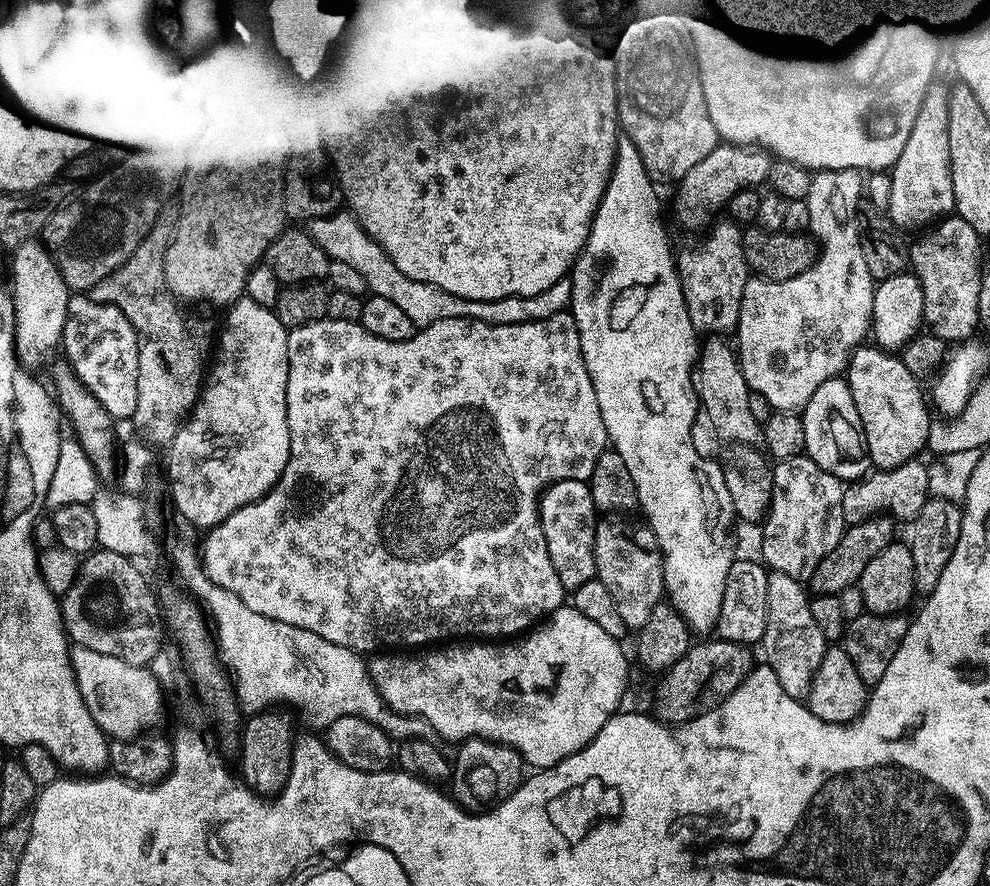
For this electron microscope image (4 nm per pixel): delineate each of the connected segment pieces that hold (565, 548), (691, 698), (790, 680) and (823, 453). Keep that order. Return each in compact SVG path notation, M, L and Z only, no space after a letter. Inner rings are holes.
M565 478L545 487L540 498L540 519L544 549L550 554L552 570L558 574L561 589L575 590L582 582L597 579L595 564L595 532L598 513L587 479Z
M714 638L712 642L693 643L661 680L654 698L655 717L661 723L684 724L700 716L728 697L751 671L752 664L743 645L731 644L726 638Z
M769 573L765 581L767 590L767 624L761 647L768 658L767 663L777 674L779 684L796 699L805 697L813 672L818 668L822 654L828 647L828 641L822 630L815 625L811 613L811 599L805 585L788 574Z
M845 379L827 380L818 386L802 415L806 430L804 452L814 462L818 462L822 470L834 474L834 478L842 482L855 482L869 475L867 438Z

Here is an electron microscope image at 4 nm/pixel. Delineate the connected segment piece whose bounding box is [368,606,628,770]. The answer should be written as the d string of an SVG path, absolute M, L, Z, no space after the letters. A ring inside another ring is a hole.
M561 606L551 616L547 617L543 623L533 627L531 631L521 635L519 638L512 638L507 642L452 642L445 647L448 648L445 652L424 650L421 651L424 652L421 656L376 654L371 657L368 672L372 675L372 681L376 683L378 694L394 711L401 712L407 716L422 717L426 722L430 722L430 726L434 726L434 730L438 730L438 734L444 740L459 742L468 740L471 736L481 736L499 744L508 744L524 759L525 765L539 770L551 768L552 765L565 760L570 754L582 750L598 735L602 730L602 726L606 726L608 719L616 715L621 707L620 699L624 696L624 687L628 684L628 660L624 657L623 650L620 649L620 643L621 641L617 637L606 634L606 630L602 630L602 626L598 626L595 622L590 622L590 618L586 618L586 614L582 614L578 609L571 606Z

